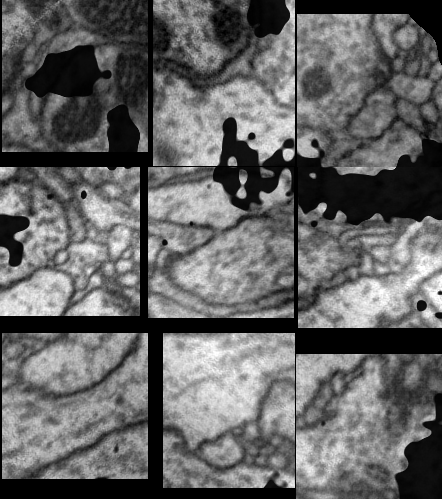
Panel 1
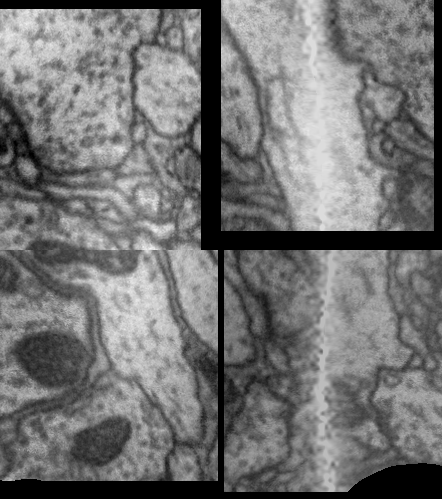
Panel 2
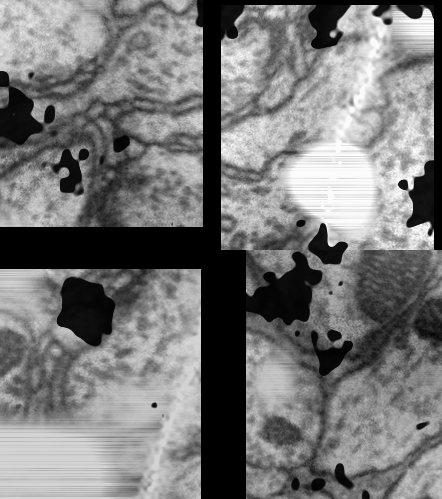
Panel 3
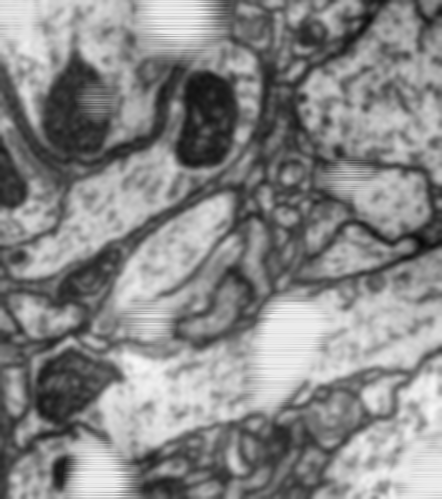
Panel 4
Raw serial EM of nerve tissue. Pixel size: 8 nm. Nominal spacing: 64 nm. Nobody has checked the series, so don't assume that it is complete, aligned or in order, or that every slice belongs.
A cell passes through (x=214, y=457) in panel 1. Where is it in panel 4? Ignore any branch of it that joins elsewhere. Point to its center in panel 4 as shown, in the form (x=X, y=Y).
(x=378, y=395)

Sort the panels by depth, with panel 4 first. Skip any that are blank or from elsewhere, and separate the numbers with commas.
4, 2, 1, 3

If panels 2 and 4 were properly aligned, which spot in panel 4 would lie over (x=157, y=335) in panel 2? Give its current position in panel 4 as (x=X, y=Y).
(x=124, y=211)

